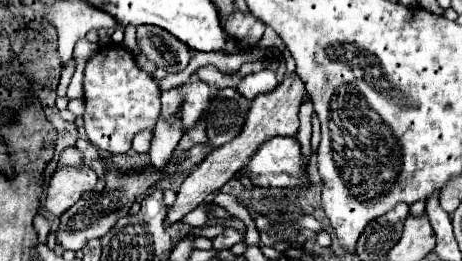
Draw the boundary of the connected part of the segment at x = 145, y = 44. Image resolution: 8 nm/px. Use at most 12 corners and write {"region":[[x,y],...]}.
{"region":[[138,27],[142,53],[168,73],[186,69],[190,49],[160,27]]}

